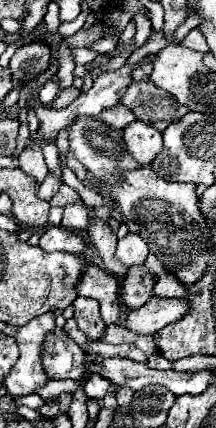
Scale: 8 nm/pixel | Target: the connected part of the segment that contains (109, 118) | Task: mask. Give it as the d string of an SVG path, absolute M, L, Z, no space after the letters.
M121 102L119 104L115 104L113 108L107 108L107 110L103 110L99 116L97 116L99 120L103 120L107 126L111 126L111 128L125 128L127 124L131 124L133 120L135 120L135 116L133 116L133 112L129 110L129 108L125 108Z

